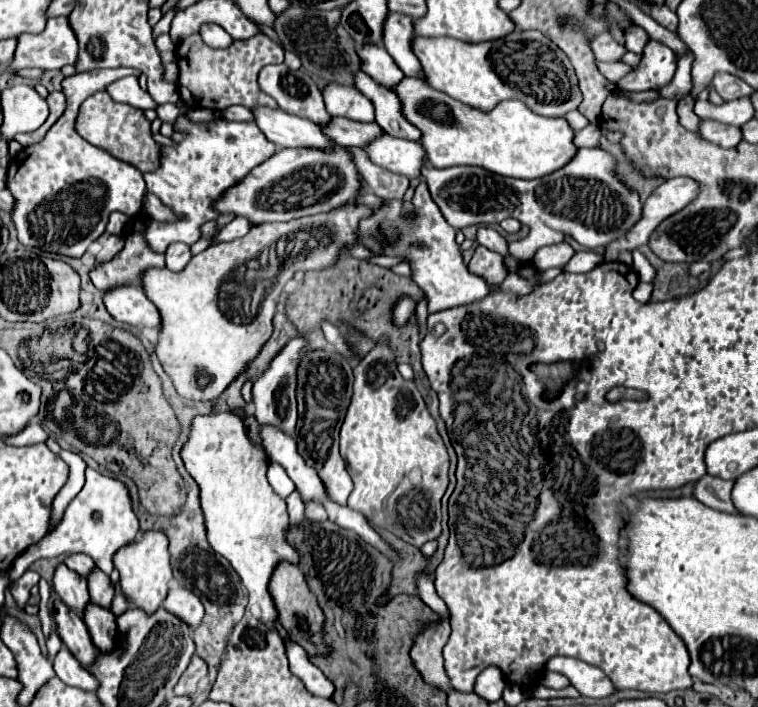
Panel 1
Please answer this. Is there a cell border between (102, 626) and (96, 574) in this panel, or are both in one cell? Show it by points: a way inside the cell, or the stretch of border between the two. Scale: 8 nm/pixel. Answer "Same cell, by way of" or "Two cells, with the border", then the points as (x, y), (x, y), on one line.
Two cells, with the border (90, 601), (93, 602), (93, 604), (98, 604), (103, 608), (109, 609)

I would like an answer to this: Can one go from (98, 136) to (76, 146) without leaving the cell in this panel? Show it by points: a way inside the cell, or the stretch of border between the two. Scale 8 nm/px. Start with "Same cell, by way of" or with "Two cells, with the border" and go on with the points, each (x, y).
Two cells, with the border (105, 90), (91, 94), (80, 105), (75, 130), (89, 144), (108, 152), (121, 162), (135, 166), (137, 170), (144, 173)

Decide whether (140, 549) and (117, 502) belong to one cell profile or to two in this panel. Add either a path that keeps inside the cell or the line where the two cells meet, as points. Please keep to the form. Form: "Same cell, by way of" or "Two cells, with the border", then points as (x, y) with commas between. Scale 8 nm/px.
Two cells, with the border (114, 568), (114, 555), (118, 553), (120, 549), (123, 549), (125, 546), (131, 545), (137, 538), (139, 538), (140, 534)

